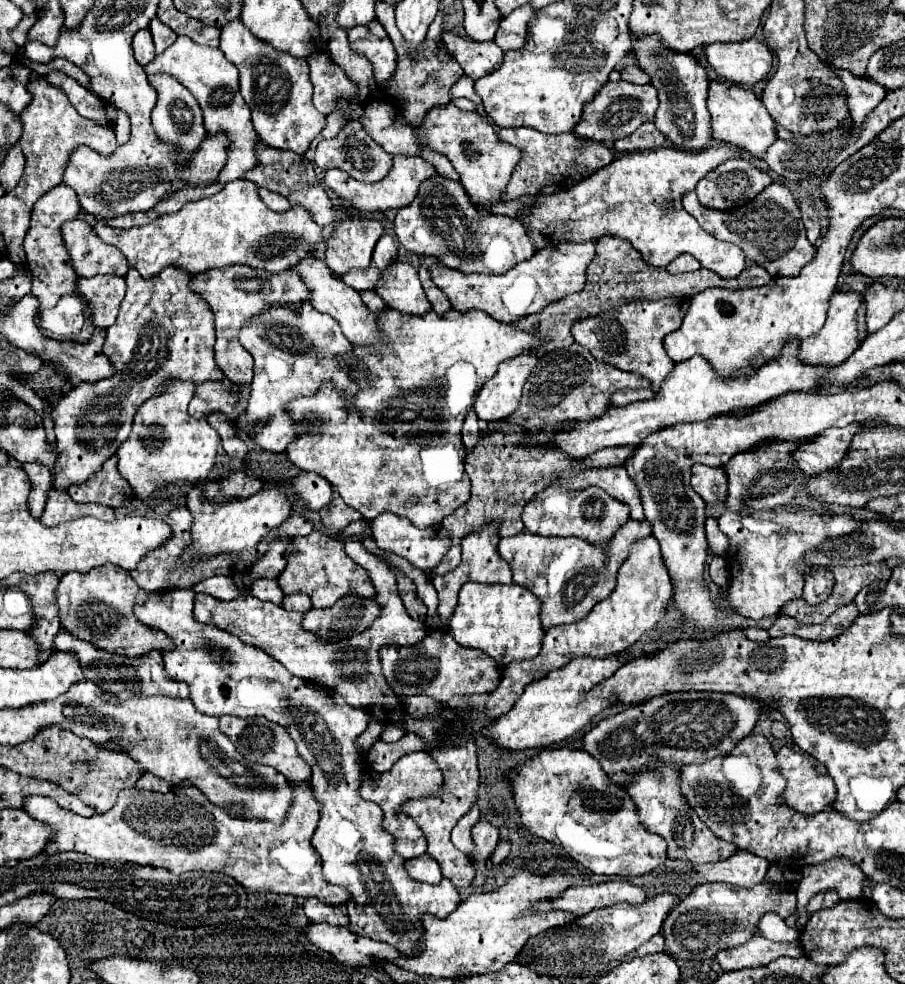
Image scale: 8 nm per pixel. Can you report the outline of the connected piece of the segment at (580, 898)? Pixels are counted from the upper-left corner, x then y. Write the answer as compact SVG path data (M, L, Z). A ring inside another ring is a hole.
M610 880L610 882L602 882L602 884L592 884L592 886L570 886L552 904L538 902L538 906L532 910L536 910L536 912L564 910L564 912L570 912L576 918L580 918L596 908L606 908L606 906L614 906L620 902L640 904L646 898L648 898L646 886L634 886L626 880Z

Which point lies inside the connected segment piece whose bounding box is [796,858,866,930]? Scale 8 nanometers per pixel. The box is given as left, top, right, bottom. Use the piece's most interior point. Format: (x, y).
(839, 874)

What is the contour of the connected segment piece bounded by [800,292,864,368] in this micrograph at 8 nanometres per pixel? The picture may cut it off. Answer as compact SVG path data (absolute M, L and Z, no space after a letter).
M836 292L830 300L830 308L828 308L828 318L826 324L820 332L816 332L814 336L802 340L800 346L800 360L812 366L840 366L840 362L844 362L858 346L860 346L860 334L858 334L858 326L856 326L856 310L860 308L860 304L864 302L864 298L856 292Z

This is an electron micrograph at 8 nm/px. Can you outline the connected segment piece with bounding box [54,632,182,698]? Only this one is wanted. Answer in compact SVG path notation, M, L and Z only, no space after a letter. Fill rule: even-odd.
M58 632L56 638L54 638L54 646L56 646L56 650L62 650L62 652L74 652L80 658L84 678L96 682L102 690L108 690L108 692L112 692L120 698L154 696L154 694L182 696L180 684L166 674L162 654L158 650L152 650L144 658L122 658L122 656L116 656L116 654L108 654L104 650L96 650L96 648L92 648L92 644L82 642L68 632Z

